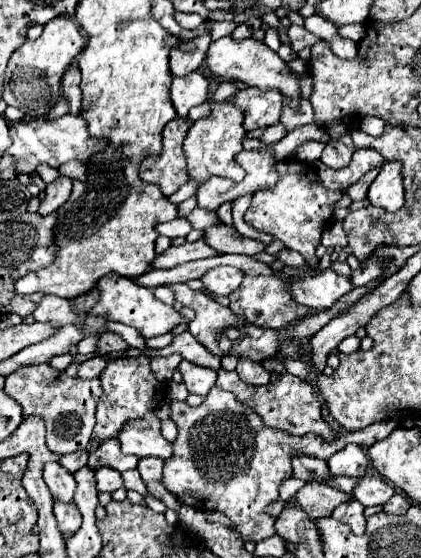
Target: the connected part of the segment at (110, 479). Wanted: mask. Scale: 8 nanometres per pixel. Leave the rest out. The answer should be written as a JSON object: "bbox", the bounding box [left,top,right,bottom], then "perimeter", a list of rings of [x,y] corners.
{"bbox":[95,468,123,494],"perimeter":[[[97,468],[95,478],[97,478],[97,490],[99,492],[109,492],[111,494],[111,492],[123,488],[123,478],[113,468]]]}

